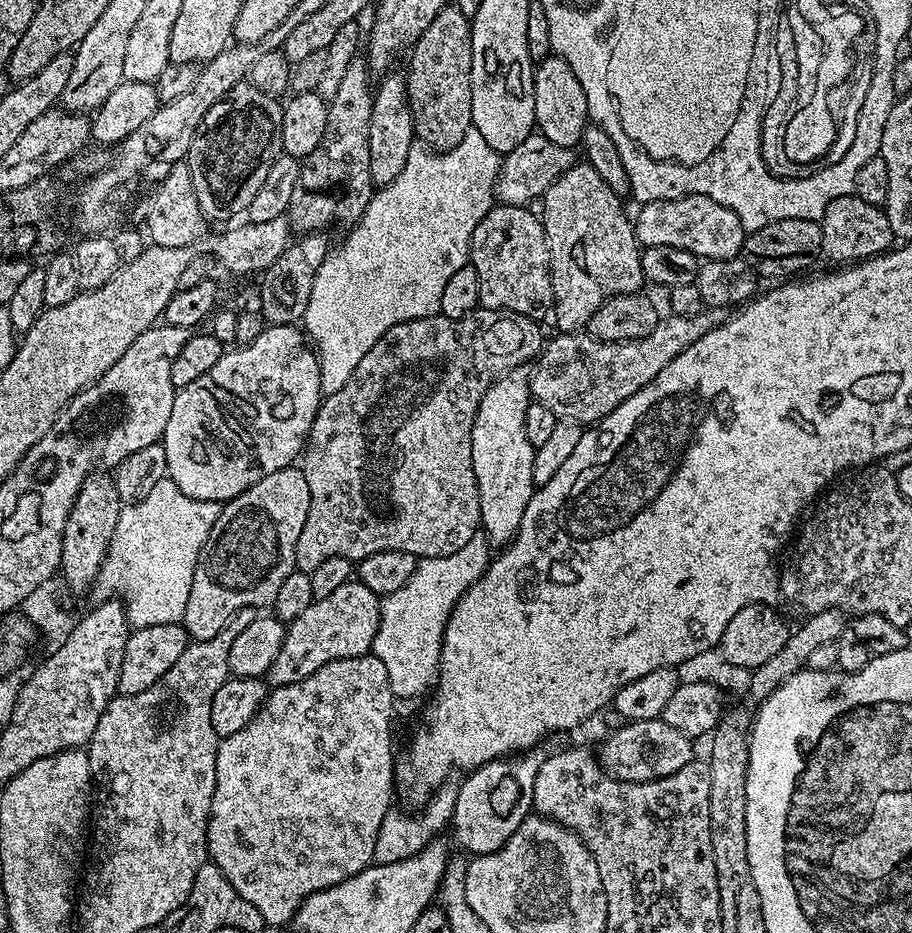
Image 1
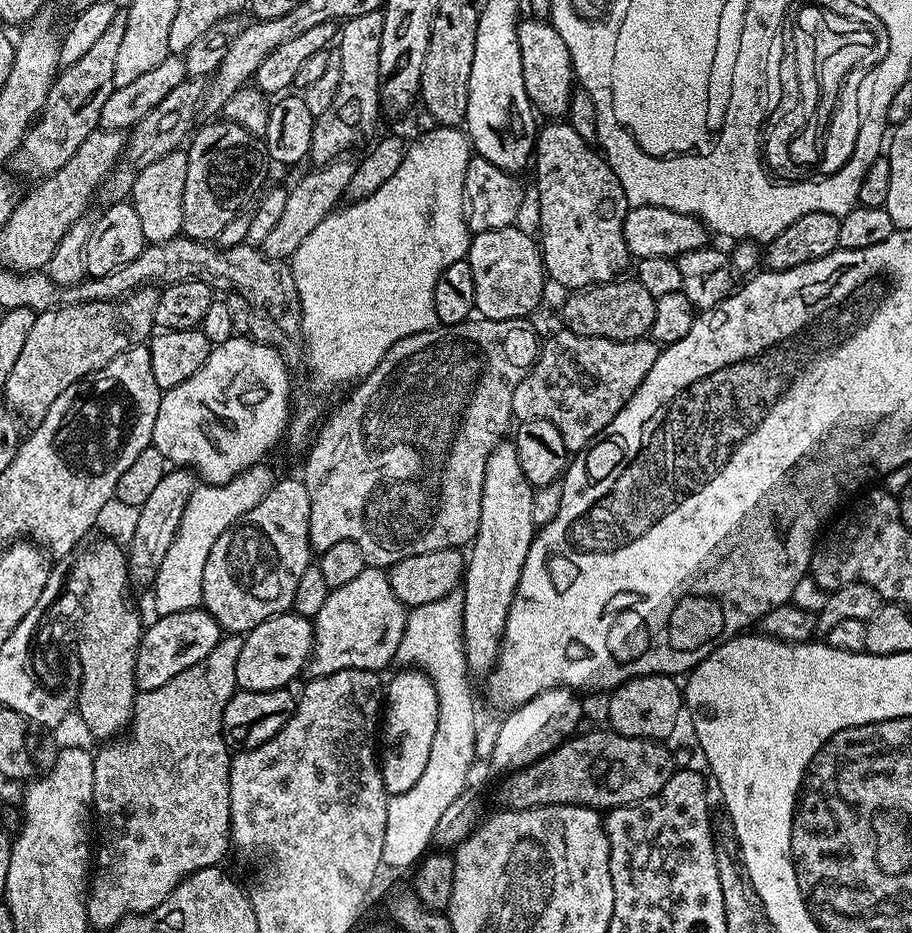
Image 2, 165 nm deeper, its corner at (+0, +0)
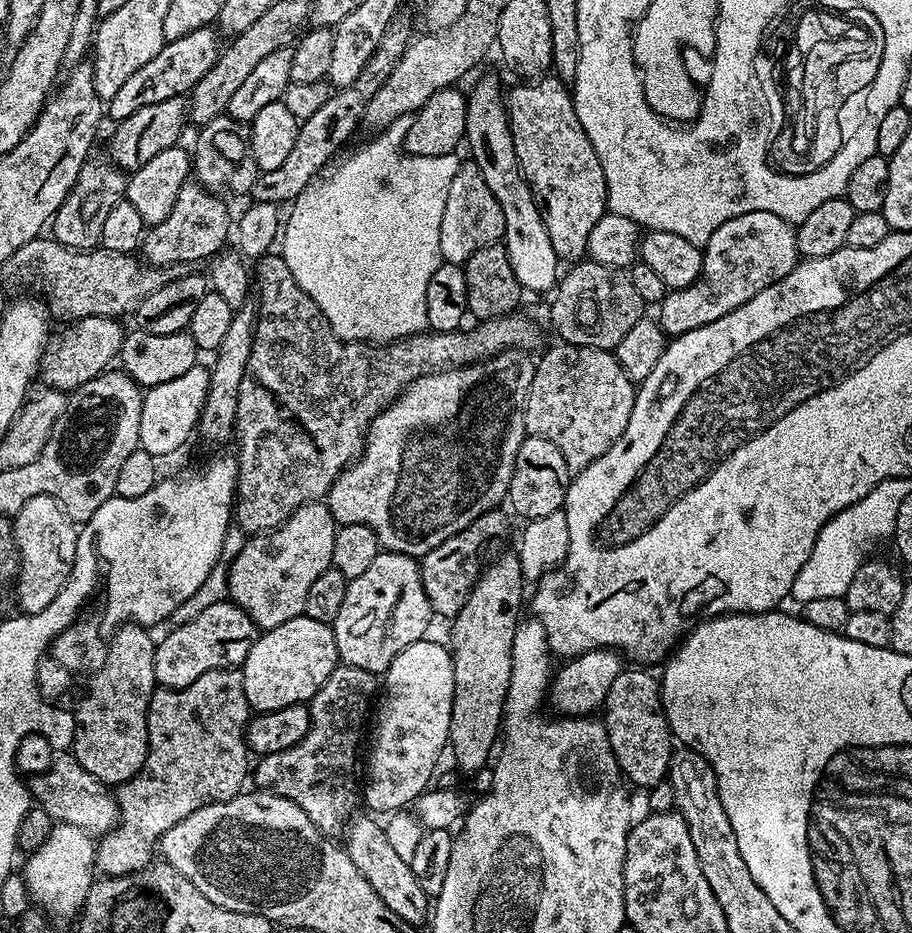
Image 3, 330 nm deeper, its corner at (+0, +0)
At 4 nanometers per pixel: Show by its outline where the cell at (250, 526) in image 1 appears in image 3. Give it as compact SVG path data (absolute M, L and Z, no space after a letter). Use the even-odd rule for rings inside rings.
M313 502L303 504L286 522L282 522L271 532L261 532L245 539L242 550L227 565L228 596L256 624L257 629L267 630L274 626L282 626L282 622L290 622L290 618L304 615L306 594L310 585L318 579L322 570L332 567L334 554L334 538L336 537L337 522L330 514L327 503Z

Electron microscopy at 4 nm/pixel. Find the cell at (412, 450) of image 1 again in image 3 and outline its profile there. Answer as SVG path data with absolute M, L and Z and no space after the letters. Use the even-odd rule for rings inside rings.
M504 351L487 360L480 360L477 364L467 365L466 372L452 372L449 376L428 376L428 380L420 380L420 384L411 382L412 388L408 388L408 396L404 396L404 400L397 396L383 412L376 415L376 428L372 428L372 444L364 445L364 451L356 457L356 468L349 464L328 491L326 503L337 525L365 524L370 526L370 530L374 530L381 549L422 558L427 552L434 550L434 546L446 542L446 538L466 530L466 526L470 526L474 518L484 512L493 511L499 505L496 503L507 497L510 478L514 474L514 462L518 458L518 446L522 446L526 435L524 402L528 398L528 391L536 373L536 364L531 358L527 351Z

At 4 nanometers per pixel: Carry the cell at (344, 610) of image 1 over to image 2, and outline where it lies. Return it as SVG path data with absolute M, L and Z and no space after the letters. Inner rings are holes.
M366 566L354 582L331 589L312 626L312 652L308 655L309 677L338 674L338 670L370 670L380 672L396 659L398 642L406 626L408 612L390 590L387 571Z

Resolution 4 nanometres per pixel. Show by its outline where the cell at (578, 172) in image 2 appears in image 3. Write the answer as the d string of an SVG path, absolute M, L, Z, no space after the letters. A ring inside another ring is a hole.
M548 74L531 82L520 82L512 93L507 93L506 103L520 173L534 194L542 222L550 234L550 242L561 261L579 261L588 251L588 239L594 224L608 211L608 191L606 176L602 174L602 162L598 162L598 154L594 154L594 146L590 146L586 130L582 130L582 122L578 122L569 85L562 83L555 74Z

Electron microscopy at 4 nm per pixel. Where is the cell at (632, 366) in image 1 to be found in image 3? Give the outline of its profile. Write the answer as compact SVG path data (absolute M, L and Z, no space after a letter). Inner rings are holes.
M556 342L556 345L554 345L541 360L538 360L536 364L536 373L534 374L532 385L528 391L528 398L524 402L525 433L529 436L537 436L538 438L550 438L550 442L554 442L554 446L558 446L558 450L562 450L562 458L566 458L566 466L568 467L569 473L575 474L581 472L583 468L590 466L590 462L602 458L602 454L606 454L606 450L610 450L610 446L614 446L614 442L618 442L618 438L622 438L622 434L630 422L630 414L634 410L637 389L637 385L631 377L624 372L622 366L611 351L603 348L580 348L576 344Z

